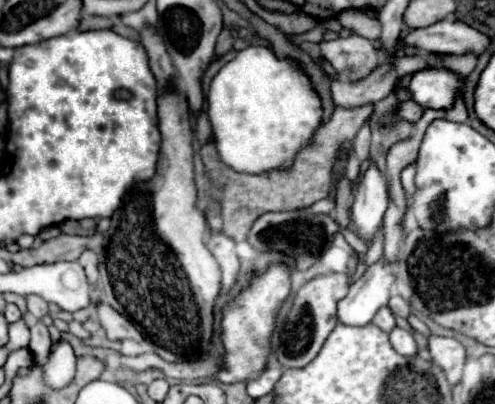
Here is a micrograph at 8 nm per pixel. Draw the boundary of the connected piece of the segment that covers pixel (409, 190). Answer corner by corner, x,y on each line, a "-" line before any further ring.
410,164
410,166
402,172
402,186
404,186
408,198
412,198
414,190
416,190
416,186
414,186
414,174
416,174
416,166
414,166
414,164

